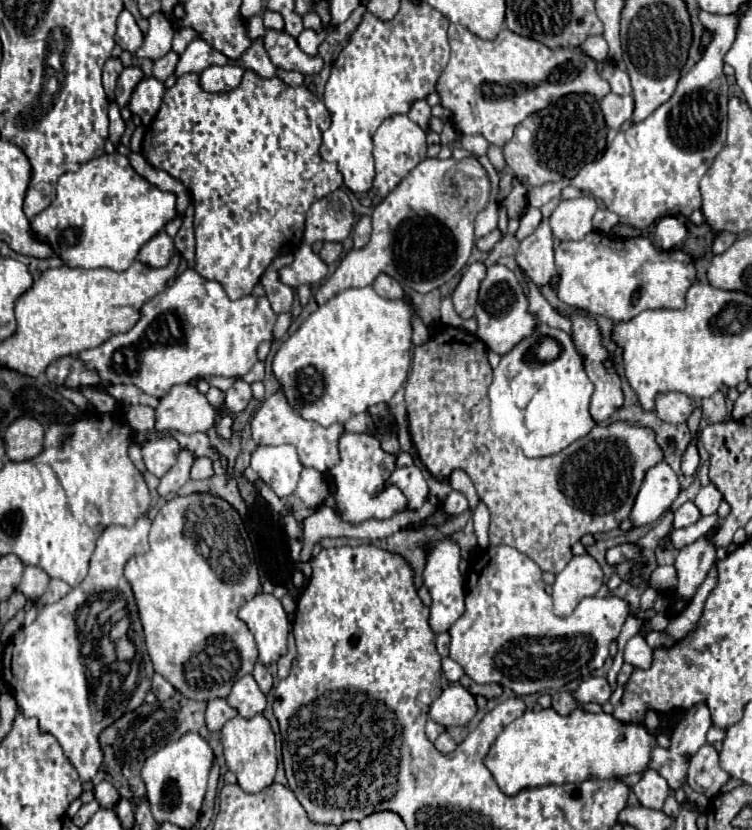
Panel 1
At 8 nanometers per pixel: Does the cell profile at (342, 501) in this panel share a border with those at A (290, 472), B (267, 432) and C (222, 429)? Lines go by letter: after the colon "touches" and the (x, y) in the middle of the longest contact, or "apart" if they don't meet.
A: apart
B: touches (338, 453)
C: apart

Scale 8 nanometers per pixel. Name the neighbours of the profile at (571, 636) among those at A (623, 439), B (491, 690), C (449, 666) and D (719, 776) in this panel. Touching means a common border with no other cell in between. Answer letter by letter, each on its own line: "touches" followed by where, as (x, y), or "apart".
A: touches (521, 553)
B: touches (484, 683)
C: touches (457, 662)
D: apart

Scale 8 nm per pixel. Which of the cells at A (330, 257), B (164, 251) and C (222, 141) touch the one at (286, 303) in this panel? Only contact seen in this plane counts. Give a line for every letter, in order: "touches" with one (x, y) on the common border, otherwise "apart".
A: apart
B: apart
C: touches (272, 261)

